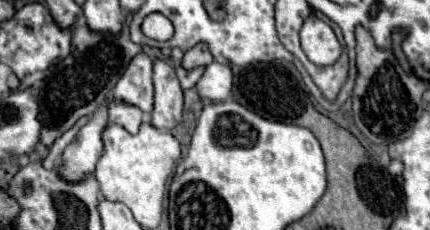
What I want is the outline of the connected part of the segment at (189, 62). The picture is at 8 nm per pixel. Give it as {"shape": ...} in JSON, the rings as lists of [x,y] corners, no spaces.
{"shape":[[[200,42],[200,44],[196,44],[192,50],[188,50],[188,52],[184,54],[182,66],[184,66],[186,70],[192,70],[192,68],[196,68],[196,66],[208,66],[212,60],[214,60],[214,58],[212,58],[208,46],[206,46],[204,42]]]}

